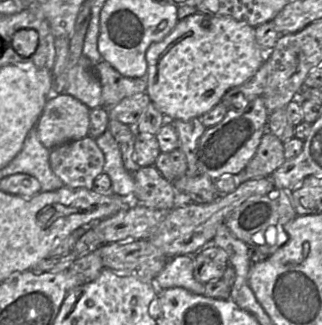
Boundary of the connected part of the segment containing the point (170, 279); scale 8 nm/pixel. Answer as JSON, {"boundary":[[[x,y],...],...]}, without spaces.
{"boundary":[[[194,255],[176,256],[169,259],[166,266],[155,278],[159,291],[181,287],[192,293],[203,295],[205,285],[194,277]]]}

